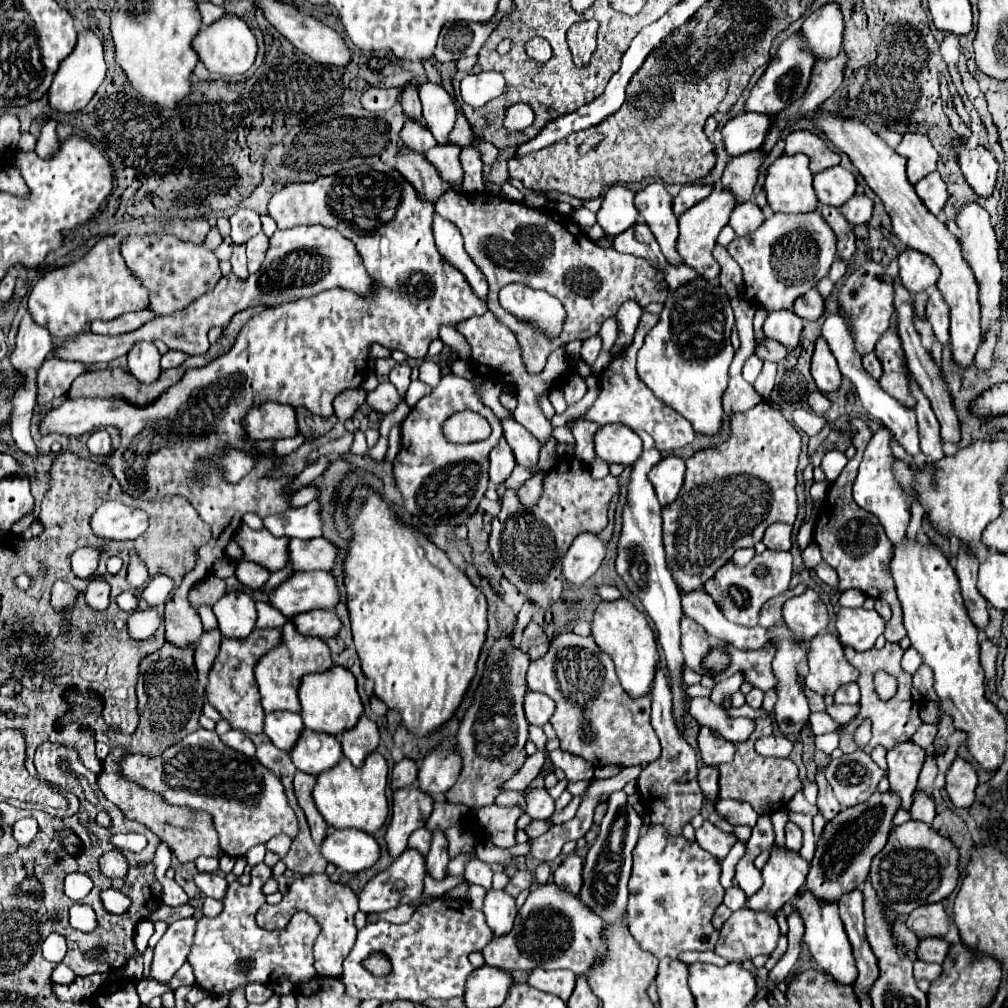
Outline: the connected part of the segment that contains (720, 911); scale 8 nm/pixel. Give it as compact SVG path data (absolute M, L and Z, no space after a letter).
M724 904L716 908L714 918L712 918L712 924L716 926L716 930L720 930L720 928L722 928L722 924L724 924L724 922L730 918L730 914L732 914L732 910L730 910L730 908L726 908Z

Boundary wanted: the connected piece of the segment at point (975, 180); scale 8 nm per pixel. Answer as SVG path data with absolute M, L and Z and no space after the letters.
M956 140L954 148L958 152L962 174L966 176L974 194L978 198L990 198L998 180L998 162L994 160L992 152L982 146L978 146L976 150L968 150L962 140Z

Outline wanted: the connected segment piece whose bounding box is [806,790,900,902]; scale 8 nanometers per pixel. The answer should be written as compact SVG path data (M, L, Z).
M874 792L866 802L842 808L830 822L826 822L818 842L816 852L810 862L810 872L806 878L806 888L822 900L836 902L846 890L858 888L870 870L872 858L884 848L890 830L894 828L892 818L900 808L900 798L894 792Z

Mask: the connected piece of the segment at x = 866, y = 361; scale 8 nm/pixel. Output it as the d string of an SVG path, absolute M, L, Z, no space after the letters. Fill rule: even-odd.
M870 352L870 354L866 354L866 356L862 356L862 364L864 364L864 370L872 376L872 378L880 378L882 376L882 364L880 364L880 360L876 358L876 354L874 352Z

